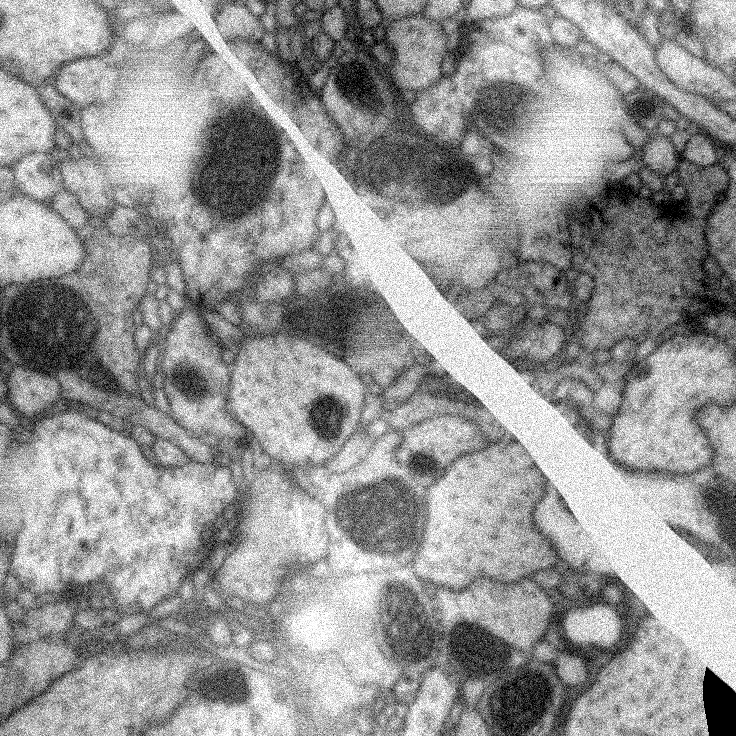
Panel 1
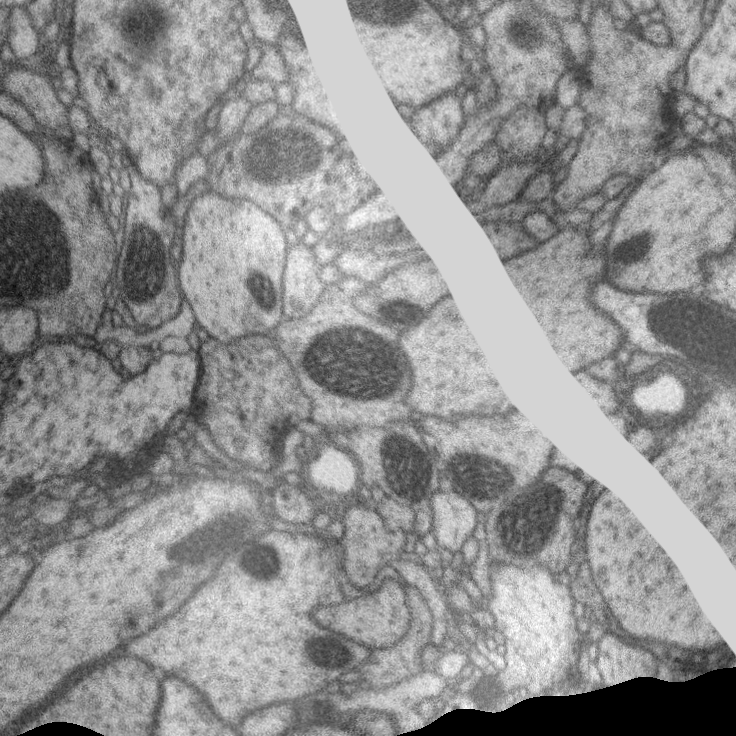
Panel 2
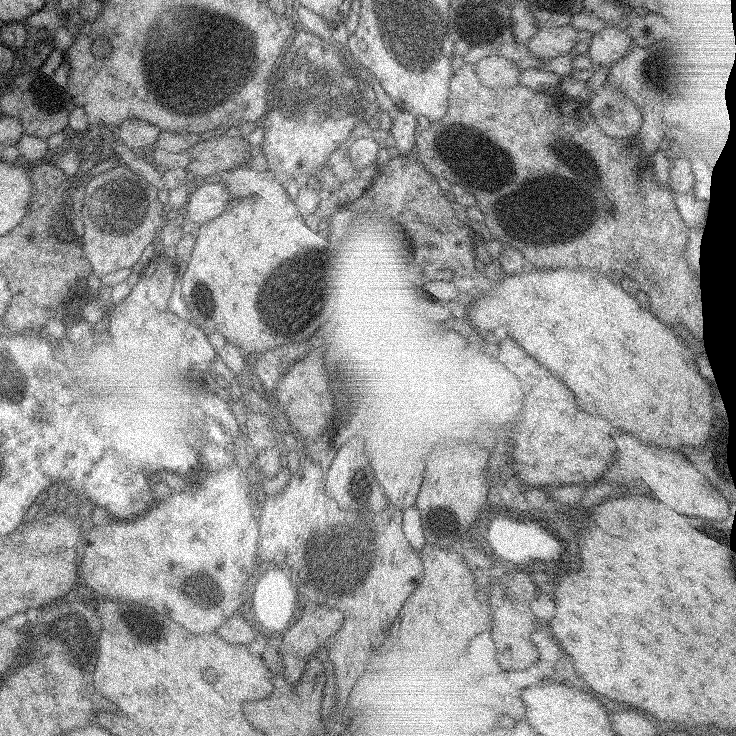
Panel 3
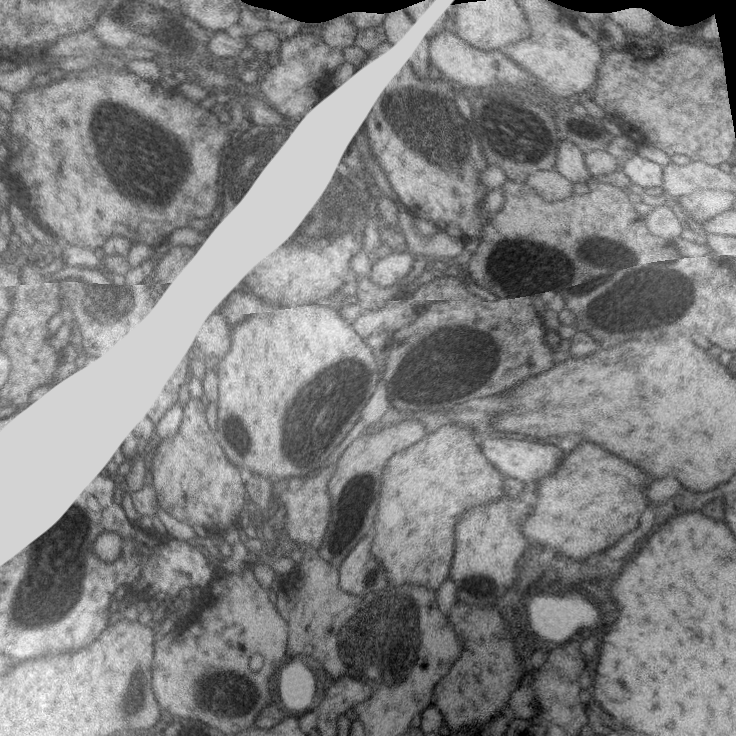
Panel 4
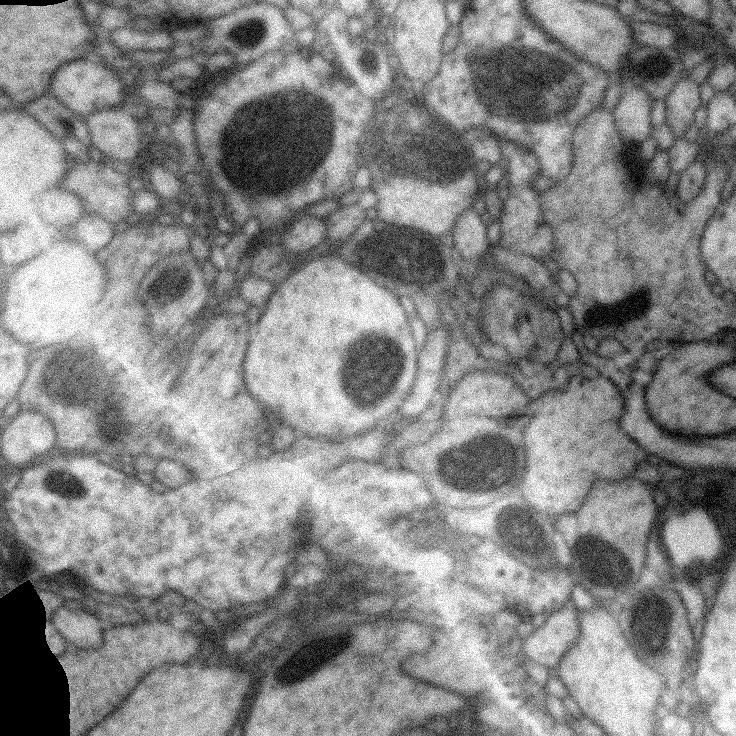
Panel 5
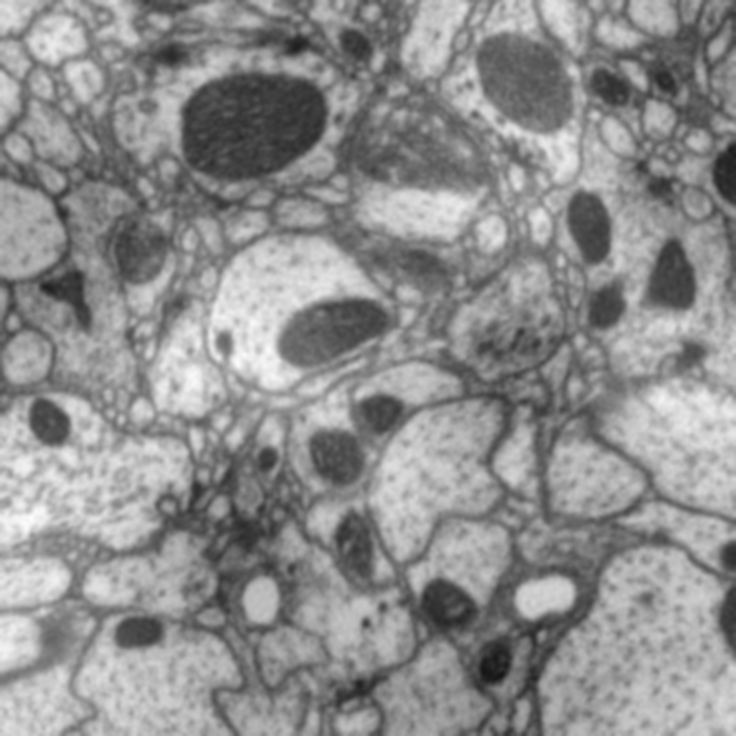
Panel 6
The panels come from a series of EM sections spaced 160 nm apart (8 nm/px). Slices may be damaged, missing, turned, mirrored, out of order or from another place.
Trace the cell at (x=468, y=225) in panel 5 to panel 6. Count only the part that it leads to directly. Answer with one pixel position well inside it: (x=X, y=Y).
(x=490, y=237)

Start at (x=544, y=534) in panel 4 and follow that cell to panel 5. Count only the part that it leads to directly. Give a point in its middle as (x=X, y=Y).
(x=685, y=405)

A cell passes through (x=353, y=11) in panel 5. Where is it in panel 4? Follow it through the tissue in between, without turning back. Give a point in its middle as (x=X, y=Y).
(x=209, y=4)

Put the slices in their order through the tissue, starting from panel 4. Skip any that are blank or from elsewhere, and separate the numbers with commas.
4, 3, 6, 5, 1, 2

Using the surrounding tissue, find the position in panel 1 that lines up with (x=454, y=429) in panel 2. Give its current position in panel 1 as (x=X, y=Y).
(x=466, y=597)

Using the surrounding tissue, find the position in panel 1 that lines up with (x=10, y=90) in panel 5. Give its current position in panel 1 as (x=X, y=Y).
(x=4, y=74)

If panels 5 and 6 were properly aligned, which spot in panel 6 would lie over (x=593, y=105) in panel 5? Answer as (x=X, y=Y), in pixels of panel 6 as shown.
(x=586, y=121)

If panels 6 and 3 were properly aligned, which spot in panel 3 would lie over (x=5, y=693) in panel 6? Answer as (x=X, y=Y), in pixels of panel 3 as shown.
(x=28, y=692)

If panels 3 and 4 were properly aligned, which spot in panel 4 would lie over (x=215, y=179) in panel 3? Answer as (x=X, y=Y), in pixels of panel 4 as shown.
(x=164, y=268)

